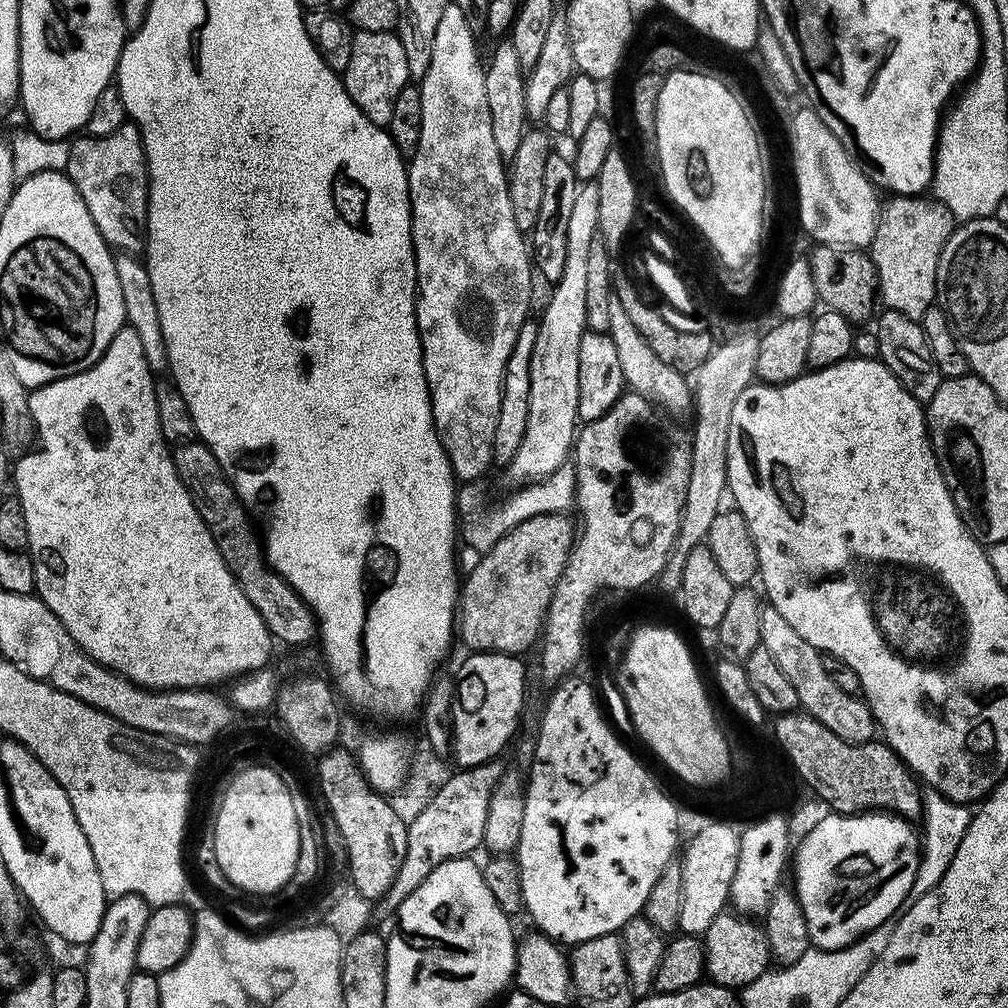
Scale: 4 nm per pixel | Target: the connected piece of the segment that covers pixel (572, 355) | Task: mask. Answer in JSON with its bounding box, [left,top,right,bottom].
[506,182,600,486]

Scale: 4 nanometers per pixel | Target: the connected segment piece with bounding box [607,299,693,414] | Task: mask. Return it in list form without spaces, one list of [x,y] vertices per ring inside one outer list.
[[[615,299],[610,302],[610,326],[607,333],[618,349],[618,362],[622,362],[624,383],[631,391],[644,396],[668,414],[688,412],[693,407],[693,389],[690,387],[689,377],[674,370],[674,366],[666,366],[666,362],[662,362],[662,358],[658,358],[658,354],[650,350],[650,342],[646,342],[646,338],[642,338],[642,334],[634,330],[634,322],[630,322],[626,310],[622,310],[622,302]]]

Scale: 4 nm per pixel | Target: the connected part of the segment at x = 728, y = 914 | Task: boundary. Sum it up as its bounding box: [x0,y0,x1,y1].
[702,910,772,990]

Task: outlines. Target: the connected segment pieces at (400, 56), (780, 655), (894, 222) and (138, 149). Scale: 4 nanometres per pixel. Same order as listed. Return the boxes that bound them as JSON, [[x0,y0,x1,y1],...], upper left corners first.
[[342,31,410,126],[760,606,878,744],[870,194,954,321],[66,122,148,253]]

